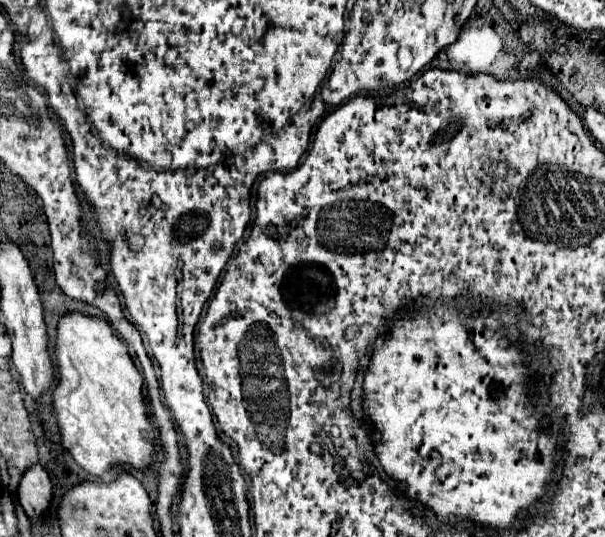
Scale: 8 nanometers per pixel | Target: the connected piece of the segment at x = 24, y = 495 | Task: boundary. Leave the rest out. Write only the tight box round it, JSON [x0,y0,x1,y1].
[17,465,53,521]

